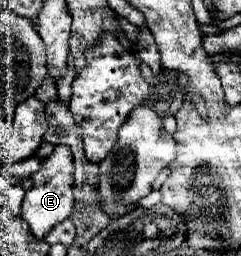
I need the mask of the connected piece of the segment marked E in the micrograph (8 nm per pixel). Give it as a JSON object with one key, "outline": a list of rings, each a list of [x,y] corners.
{"outline":[[[56,146],[54,152],[48,158],[44,158],[44,168],[40,168],[40,172],[36,172],[36,176],[30,176],[30,178],[32,178],[32,186],[26,190],[26,196],[22,200],[22,220],[30,226],[30,232],[36,238],[46,238],[46,234],[56,224],[60,224],[72,214],[74,164],[72,164],[70,148]]]}

